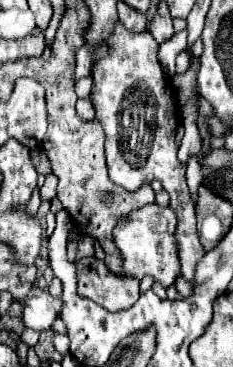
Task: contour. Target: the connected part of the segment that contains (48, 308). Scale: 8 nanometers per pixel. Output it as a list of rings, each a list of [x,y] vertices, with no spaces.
[[[38,291],[24,303],[24,313],[22,313],[24,327],[36,331],[50,331],[52,321],[60,315],[60,309],[62,309],[60,299],[50,297],[44,291]]]

